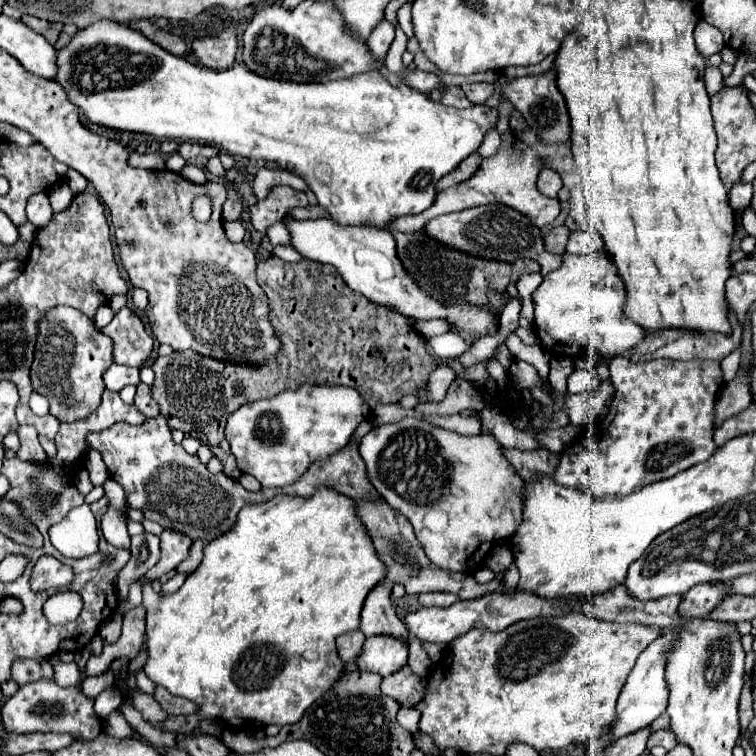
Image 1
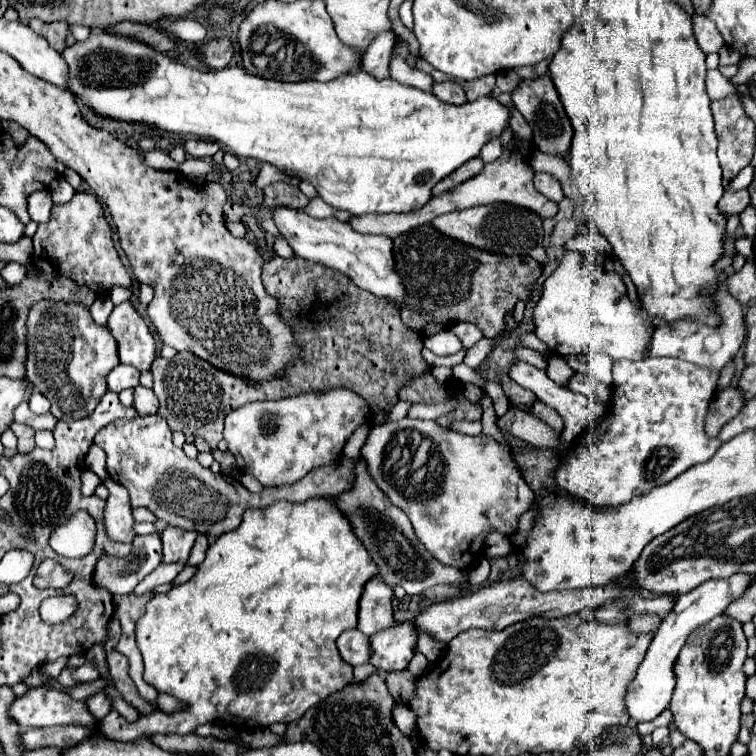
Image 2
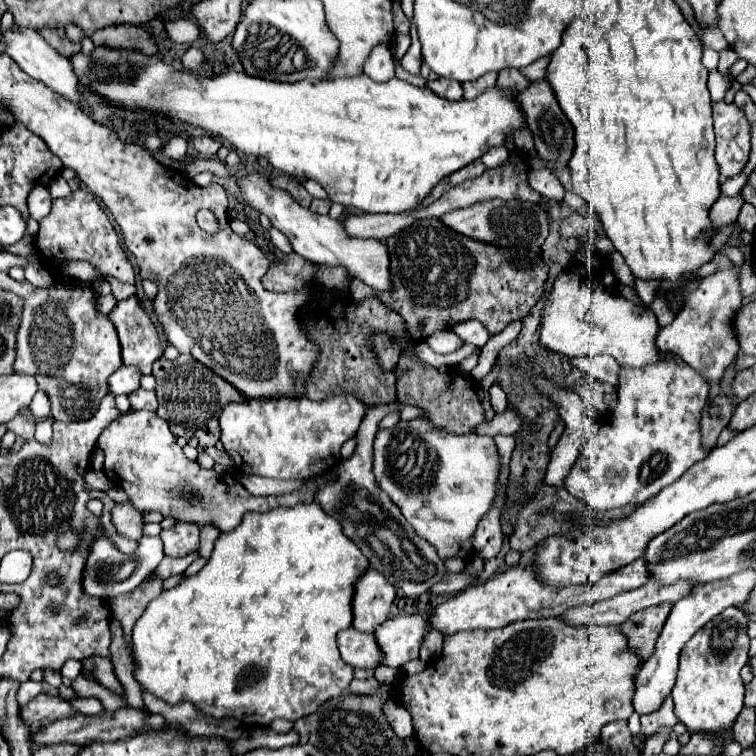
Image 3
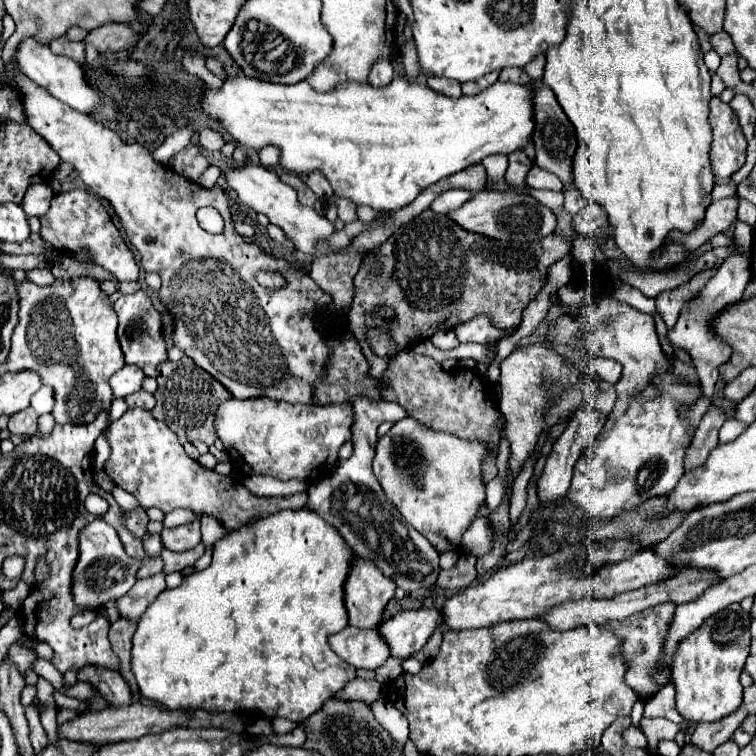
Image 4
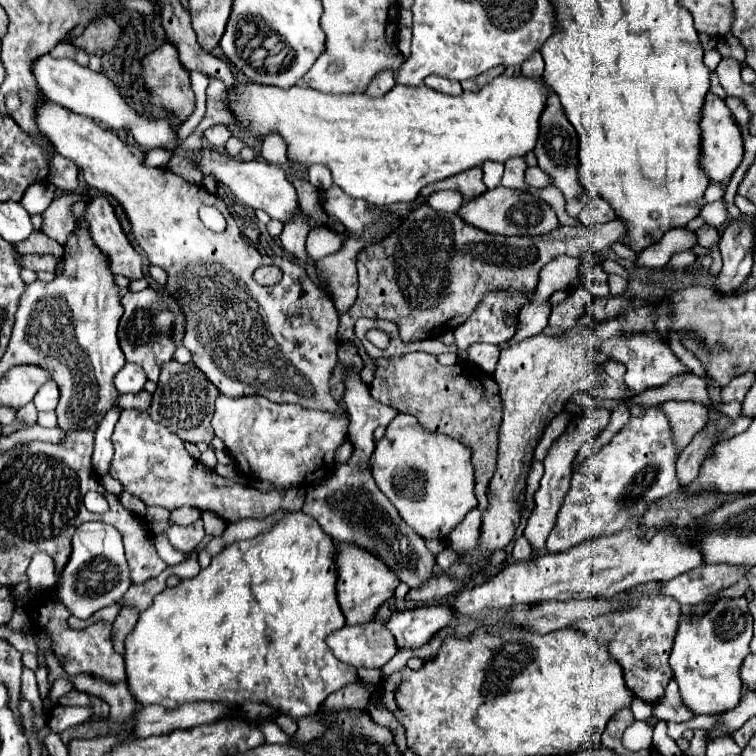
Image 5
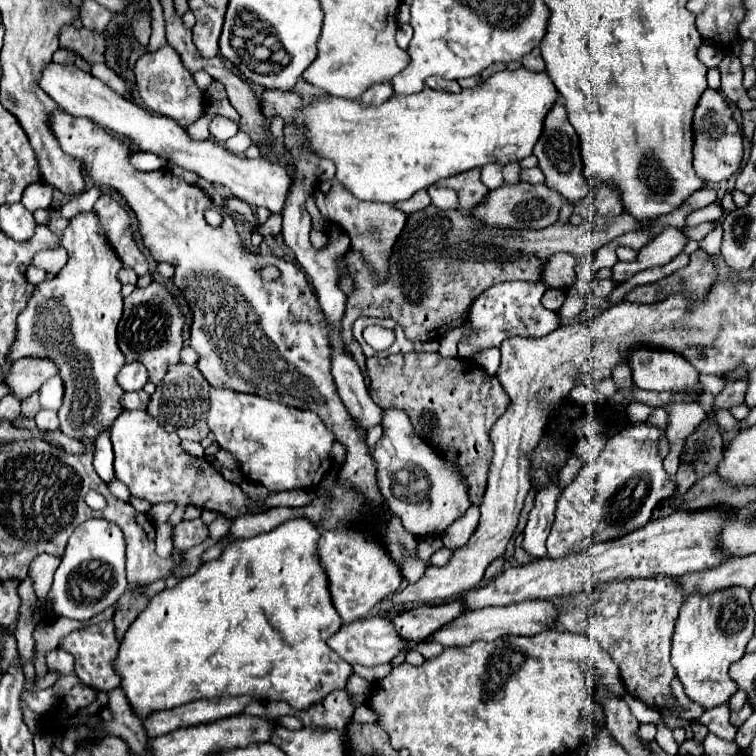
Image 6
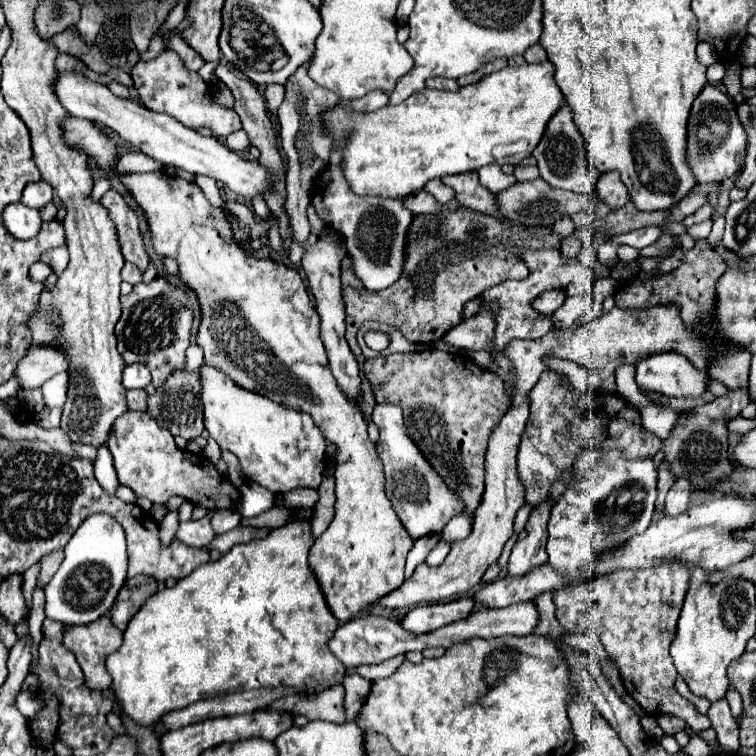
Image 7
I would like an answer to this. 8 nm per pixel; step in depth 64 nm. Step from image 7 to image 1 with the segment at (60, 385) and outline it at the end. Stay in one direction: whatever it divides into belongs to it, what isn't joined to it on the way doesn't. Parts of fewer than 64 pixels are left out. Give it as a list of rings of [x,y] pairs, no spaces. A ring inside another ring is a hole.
[[[32,392],[32,396],[30,396],[30,408],[32,408],[34,414],[48,414],[48,400],[42,394]]]

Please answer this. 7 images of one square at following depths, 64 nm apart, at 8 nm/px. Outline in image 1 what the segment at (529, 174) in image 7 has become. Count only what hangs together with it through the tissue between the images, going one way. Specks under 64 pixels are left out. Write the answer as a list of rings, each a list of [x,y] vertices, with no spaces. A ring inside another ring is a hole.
[[[546,168],[544,172],[540,172],[538,176],[538,190],[544,194],[544,196],[550,196],[550,198],[558,198],[558,192],[562,188],[562,178],[558,176],[558,172]]]

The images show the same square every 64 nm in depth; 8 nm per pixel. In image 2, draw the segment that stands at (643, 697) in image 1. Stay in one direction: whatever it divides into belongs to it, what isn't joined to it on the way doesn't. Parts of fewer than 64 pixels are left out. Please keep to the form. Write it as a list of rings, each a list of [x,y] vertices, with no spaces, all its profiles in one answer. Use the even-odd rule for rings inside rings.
[[[736,574],[736,576],[724,578],[724,580],[708,580],[708,582],[700,584],[698,588],[694,588],[692,592],[686,592],[676,598],[672,612],[662,620],[662,626],[656,632],[654,640],[650,642],[650,648],[636,672],[636,678],[632,680],[632,684],[628,688],[626,708],[628,708],[630,718],[634,718],[636,722],[652,720],[670,704],[670,696],[672,696],[672,690],[676,684],[674,664],[676,664],[678,652],[686,644],[688,636],[694,630],[698,630],[702,624],[710,622],[714,616],[722,614],[728,608],[728,604],[738,600],[748,590],[752,580],[754,580],[754,576],[750,576],[750,574]]]

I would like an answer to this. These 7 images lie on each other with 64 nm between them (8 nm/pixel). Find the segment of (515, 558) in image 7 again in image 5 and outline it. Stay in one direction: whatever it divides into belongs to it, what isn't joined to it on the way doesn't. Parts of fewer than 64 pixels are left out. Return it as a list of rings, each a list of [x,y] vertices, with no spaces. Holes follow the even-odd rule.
[[[603,407],[591,411],[586,410],[581,414],[582,415],[572,419],[568,430],[552,444],[552,448],[548,450],[548,454],[546,454],[546,458],[544,458],[544,476],[542,476],[542,480],[540,480],[540,488],[538,488],[536,494],[534,494],[536,508],[532,510],[532,514],[530,514],[530,518],[528,518],[528,524],[526,524],[526,530],[524,530],[524,536],[528,538],[532,550],[542,550],[544,544],[546,544],[548,532],[554,528],[556,514],[558,514],[558,510],[560,510],[562,498],[564,498],[564,494],[568,492],[568,486],[570,486],[570,476],[572,476],[570,464],[572,464],[576,452],[580,450],[580,446],[585,442],[592,442],[608,425],[610,420],[610,411]]]

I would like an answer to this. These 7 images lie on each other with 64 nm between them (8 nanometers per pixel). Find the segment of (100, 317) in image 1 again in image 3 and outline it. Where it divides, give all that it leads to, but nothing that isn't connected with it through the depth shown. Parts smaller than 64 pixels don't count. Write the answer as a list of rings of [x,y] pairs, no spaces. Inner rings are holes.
[[[108,294],[106,296],[98,296],[96,299],[96,308],[98,308],[98,312],[102,312],[102,314],[109,314],[117,301],[112,294]]]

